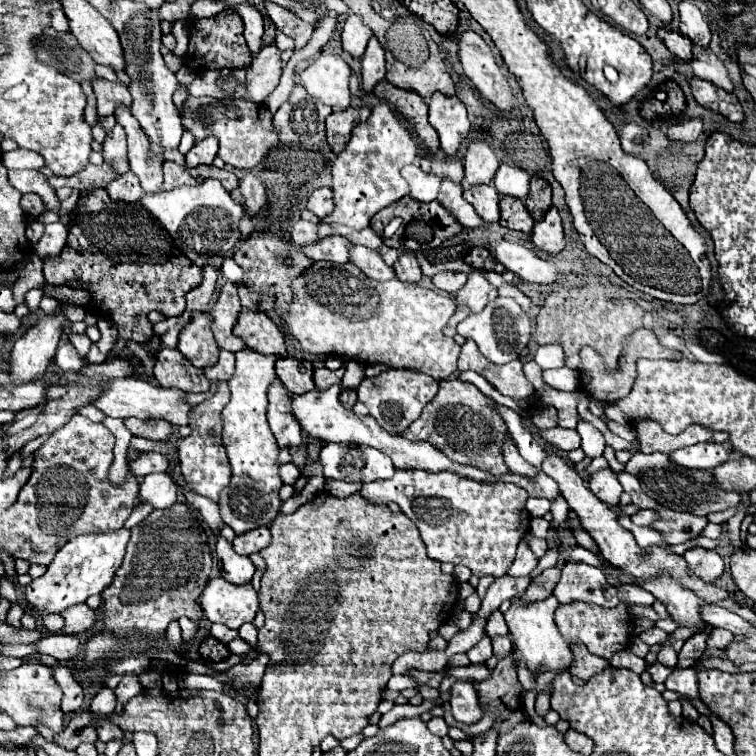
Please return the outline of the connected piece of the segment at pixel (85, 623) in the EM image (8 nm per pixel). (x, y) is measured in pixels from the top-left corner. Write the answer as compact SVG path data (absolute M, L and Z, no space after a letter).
M77 604L73 608L69 608L63 618L67 622L73 620L73 628L63 628L61 632L63 634L79 634L79 632L85 632L91 624L89 622L95 622L95 612L87 606L87 604Z

